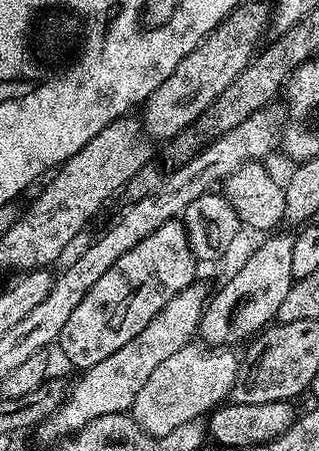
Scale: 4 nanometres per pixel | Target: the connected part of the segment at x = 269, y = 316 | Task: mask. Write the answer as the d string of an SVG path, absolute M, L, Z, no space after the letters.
M272 233L261 238L264 240L245 257L244 264L221 285L220 292L217 295L215 292L209 298L204 316L200 319L198 332L199 338L205 344L225 349L236 345L232 343L243 344L276 319L278 305L282 305L294 282L290 260L296 240L295 234L292 233L276 234L280 233Z

